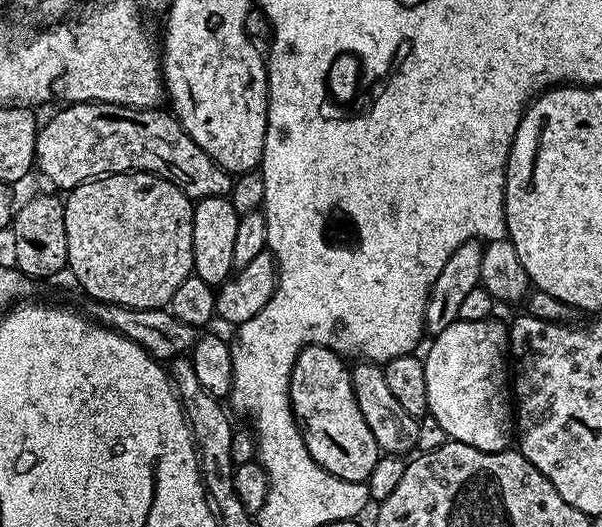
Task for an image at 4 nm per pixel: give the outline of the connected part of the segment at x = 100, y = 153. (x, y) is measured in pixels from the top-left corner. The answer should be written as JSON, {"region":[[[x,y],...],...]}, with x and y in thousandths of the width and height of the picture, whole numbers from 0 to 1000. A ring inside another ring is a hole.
{"region":[[[133,192],[113,197],[111,207],[91,214],[78,231],[70,231],[58,266],[58,309],[63,326],[71,326],[103,362],[126,359],[135,347],[174,336],[179,328],[252,328],[272,336],[296,355],[306,370],[319,378],[334,374],[374,374],[385,361],[385,330],[375,328],[365,313],[301,243],[282,213],[269,205],[216,207],[206,199],[168,195],[166,192]]]}

